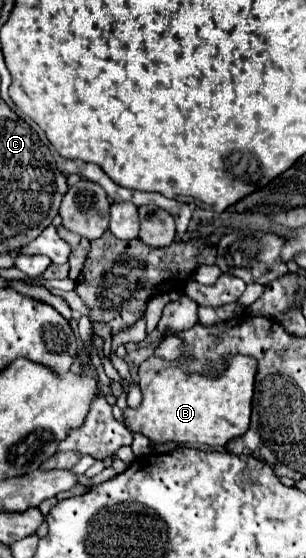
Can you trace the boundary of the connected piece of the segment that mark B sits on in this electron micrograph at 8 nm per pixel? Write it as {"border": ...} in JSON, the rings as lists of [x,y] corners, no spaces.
{"border":[[[229,356],[227,368],[221,376],[185,374],[177,360],[165,362],[161,358],[147,358],[139,366],[139,388],[143,400],[139,408],[127,408],[123,412],[123,424],[131,432],[145,434],[153,444],[203,444],[225,446],[231,438],[245,434],[249,428],[253,376],[257,372],[257,360],[249,356]]]}

